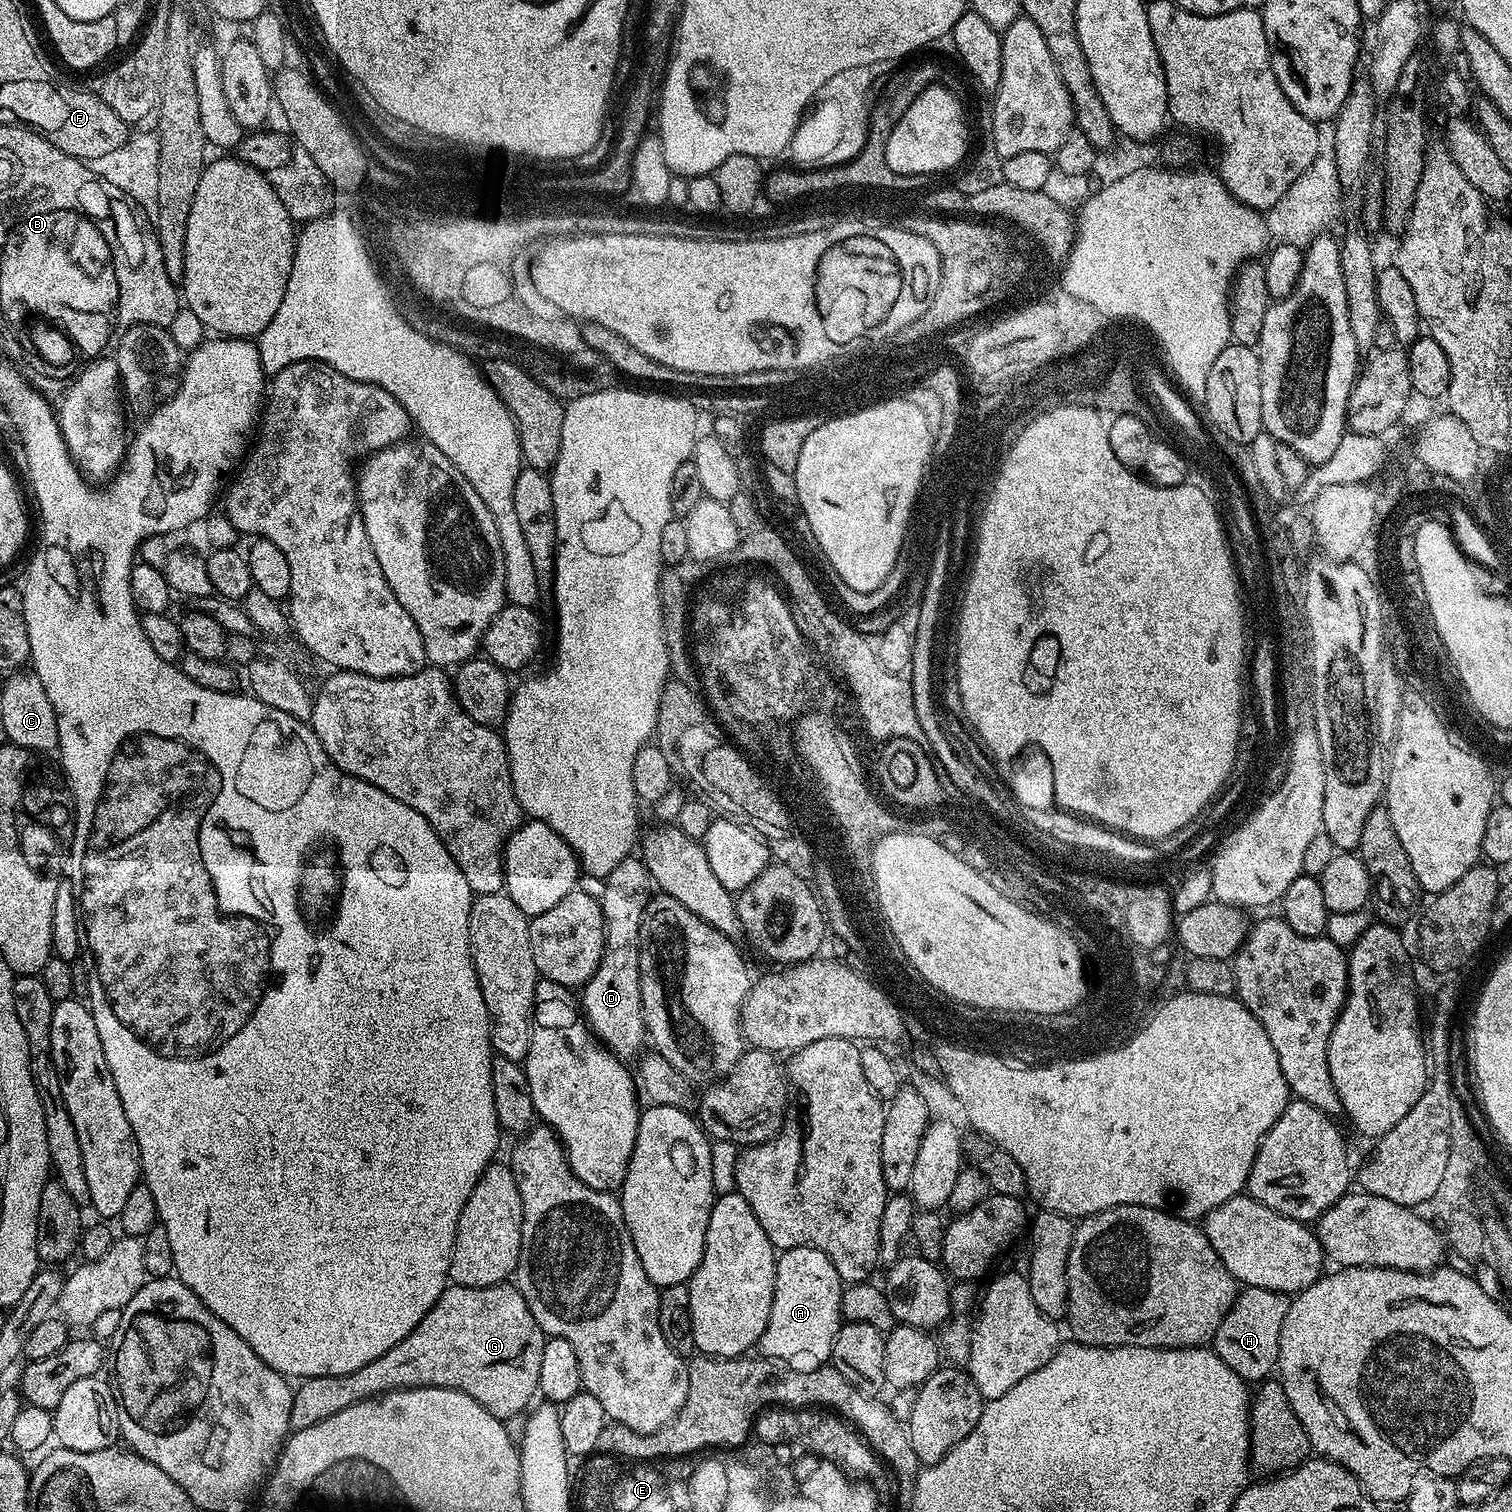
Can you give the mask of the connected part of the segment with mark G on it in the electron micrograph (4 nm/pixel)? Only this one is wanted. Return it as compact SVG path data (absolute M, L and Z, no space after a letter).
M505 1282L485 1288L467 1288L461 1284L449 1283L438 1302L426 1314L426 1318L422 1318L422 1322L418 1322L416 1329L406 1334L406 1338L402 1338L398 1346L386 1350L382 1358L366 1362L366 1366L362 1366L362 1370L354 1370L354 1374L330 1374L301 1379L292 1394L290 1429L301 1432L310 1426L318 1426L318 1422L334 1418L334 1414L346 1410L346 1406L372 1400L385 1392L400 1392L404 1388L458 1390L462 1394L473 1396L498 1419L511 1421L511 1416L518 1415L520 1411L523 1413L533 1403L531 1400L537 1399L540 1391L538 1370L542 1367L545 1339L544 1331L540 1329L538 1322L534 1322L534 1314L530 1314L530 1306L526 1306L526 1298L522 1298L515 1283Z

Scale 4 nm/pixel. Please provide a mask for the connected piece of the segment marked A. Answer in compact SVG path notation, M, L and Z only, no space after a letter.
M790 1248L779 1253L776 1261L774 1302L770 1306L770 1322L758 1345L761 1357L792 1362L795 1356L813 1356L813 1361L828 1362L832 1358L834 1338L842 1323L840 1294L842 1281L834 1262L817 1248Z

